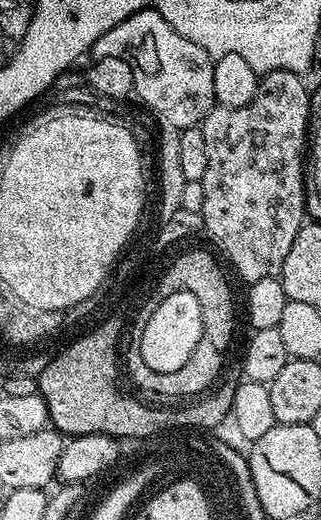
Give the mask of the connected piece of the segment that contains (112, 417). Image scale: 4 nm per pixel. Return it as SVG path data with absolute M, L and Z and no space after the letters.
M97 324L89 329L89 332L78 336L63 352L58 352L42 368L42 373L36 376L38 382L38 395L44 398L48 406L50 424L57 431L71 436L87 436L88 434L100 434L101 436L112 436L115 438L134 435L140 429L140 415L132 402L120 398L114 390L114 328L108 324L99 328Z

